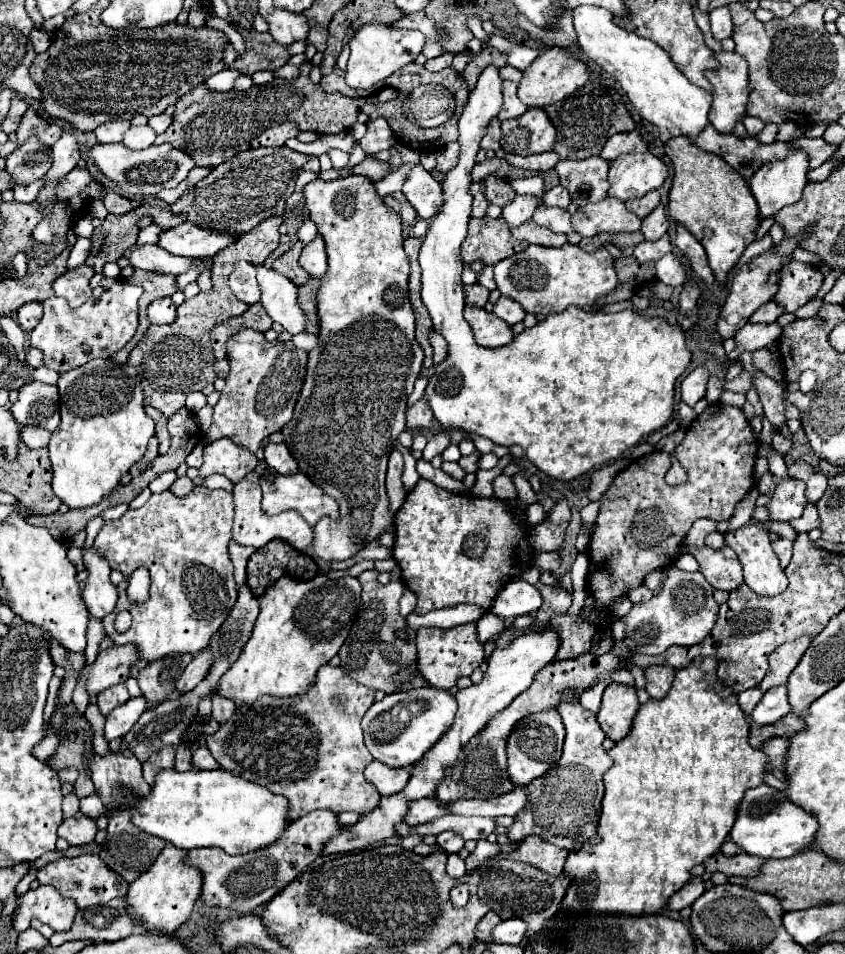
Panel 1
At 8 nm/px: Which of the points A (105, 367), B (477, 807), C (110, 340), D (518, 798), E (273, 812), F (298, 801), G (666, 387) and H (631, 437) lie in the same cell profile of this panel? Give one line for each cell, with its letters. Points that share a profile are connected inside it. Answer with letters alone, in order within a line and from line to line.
A
B D
C
E
F
G H

